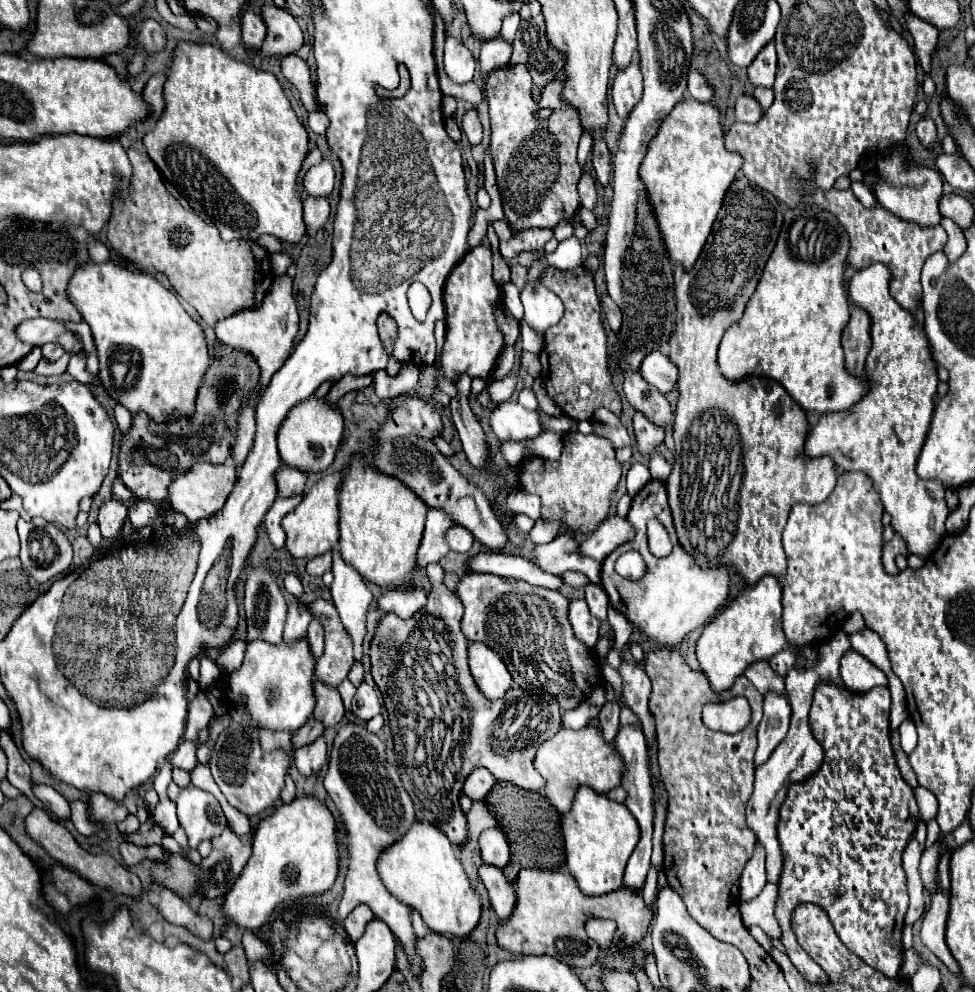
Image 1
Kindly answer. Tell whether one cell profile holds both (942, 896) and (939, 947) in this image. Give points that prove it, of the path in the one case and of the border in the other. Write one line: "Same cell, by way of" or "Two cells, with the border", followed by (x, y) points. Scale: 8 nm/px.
Same cell, by way of (939, 922)

